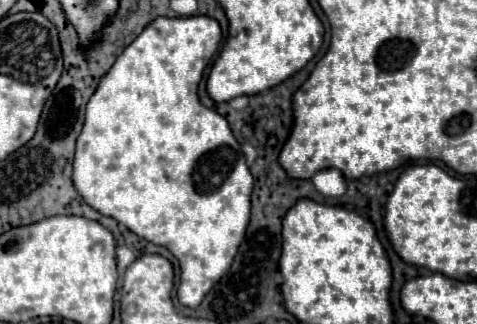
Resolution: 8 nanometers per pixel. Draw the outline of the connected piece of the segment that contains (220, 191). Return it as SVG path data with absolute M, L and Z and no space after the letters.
M186 16L186 18L156 18L154 22L150 22L140 36L124 48L124 52L116 58L116 62L112 64L112 68L100 78L96 92L92 94L92 98L86 104L86 118L84 118L84 128L76 140L76 154L74 154L74 162L72 162L72 182L74 188L78 190L78 194L84 198L84 202L94 208L96 212L114 218L118 224L126 226L130 232L134 232L136 236L158 244L166 250L170 250L170 254L174 254L180 262L180 284L178 284L178 300L180 304L188 306L188 308L196 308L202 298L210 292L210 288L224 276L224 272L230 268L234 254L238 252L238 246L246 234L246 226L248 226L248 216L250 216L250 194L252 194L252 174L246 166L244 154L240 150L240 144L236 142L236 138L230 132L230 126L226 122L226 118L222 118L218 112L208 110L200 104L198 100L198 84L202 80L202 72L208 66L208 62L212 60L218 42L220 42L220 26L216 20L208 18L208 16Z

